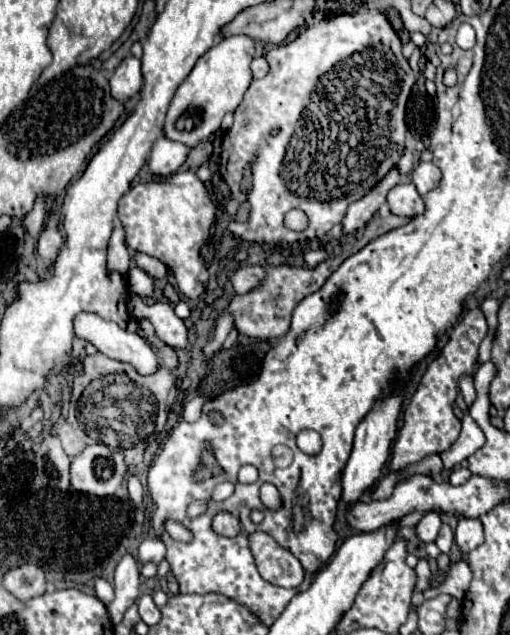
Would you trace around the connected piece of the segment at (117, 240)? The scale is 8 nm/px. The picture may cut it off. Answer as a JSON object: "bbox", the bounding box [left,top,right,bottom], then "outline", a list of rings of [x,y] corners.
{"bbox":[108,223,130,273],"outline":[[[116,223],[110,243],[108,243],[108,267],[110,267],[110,273],[112,271],[124,273],[124,269],[130,267],[130,255],[128,255],[128,247],[124,243],[124,229],[120,223]]]}

